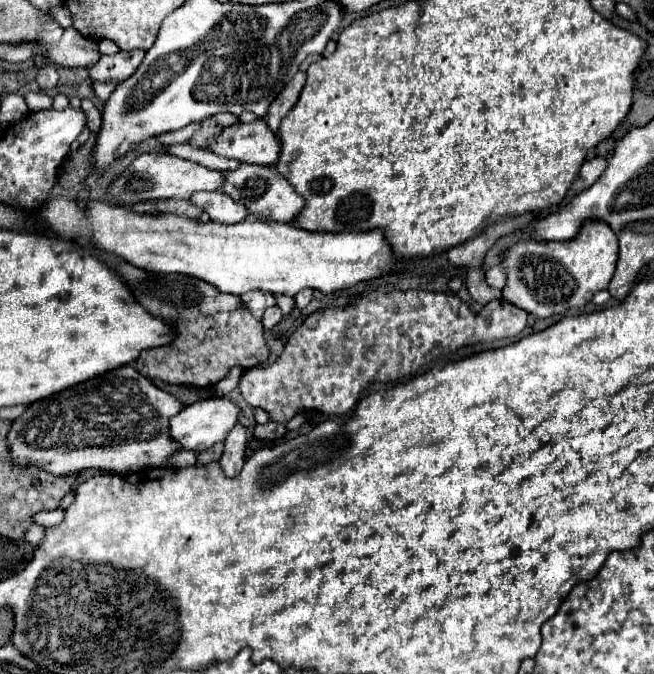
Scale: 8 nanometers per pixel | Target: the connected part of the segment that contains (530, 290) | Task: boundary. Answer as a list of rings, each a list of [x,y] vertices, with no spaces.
[[[586,219],[578,235],[568,241],[538,241],[530,237],[508,247],[500,259],[506,273],[502,299],[536,317],[566,315],[582,309],[596,291],[608,289],[616,261],[618,237],[604,221]]]

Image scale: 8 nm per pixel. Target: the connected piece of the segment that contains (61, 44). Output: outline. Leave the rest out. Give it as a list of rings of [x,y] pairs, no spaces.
[[[69,27],[58,43],[44,50],[44,55],[62,67],[90,67],[98,61],[100,51],[94,39],[86,39],[74,27]]]

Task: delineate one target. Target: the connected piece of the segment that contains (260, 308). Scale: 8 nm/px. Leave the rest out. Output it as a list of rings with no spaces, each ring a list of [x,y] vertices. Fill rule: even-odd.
[[[248,291],[244,295],[240,295],[242,303],[246,309],[252,311],[252,315],[260,321],[262,319],[262,313],[266,311],[266,307],[272,307],[276,305],[274,303],[274,295],[272,293],[266,293],[266,291]]]

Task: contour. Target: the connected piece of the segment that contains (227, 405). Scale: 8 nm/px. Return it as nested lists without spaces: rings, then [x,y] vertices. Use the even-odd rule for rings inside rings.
[[[202,399],[196,401],[192,405],[186,405],[178,415],[174,415],[170,419],[170,437],[180,445],[182,451],[194,451],[194,453],[202,453],[208,447],[212,447],[214,443],[220,443],[226,439],[228,431],[238,423],[238,415],[240,409],[226,399]]]

